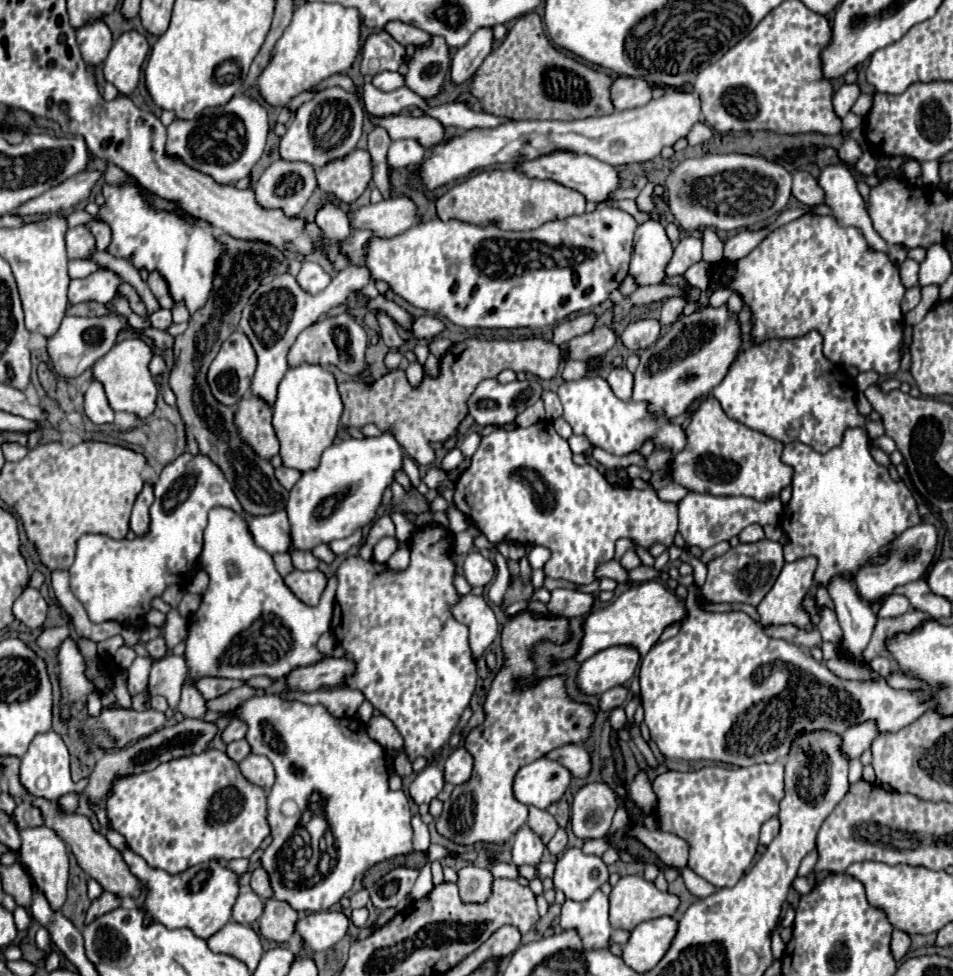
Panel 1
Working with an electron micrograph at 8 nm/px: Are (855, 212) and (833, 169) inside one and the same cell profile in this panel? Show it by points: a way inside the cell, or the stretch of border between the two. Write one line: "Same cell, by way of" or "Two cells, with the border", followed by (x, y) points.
Same cell, by way of (849, 188)

